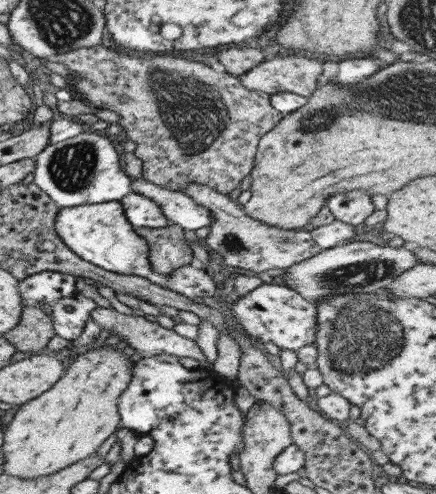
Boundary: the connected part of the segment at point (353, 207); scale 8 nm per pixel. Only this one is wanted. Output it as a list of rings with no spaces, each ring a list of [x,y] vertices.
[[[361,189],[341,191],[330,197],[325,206],[330,209],[336,220],[354,226],[364,222],[374,213],[372,195]]]

